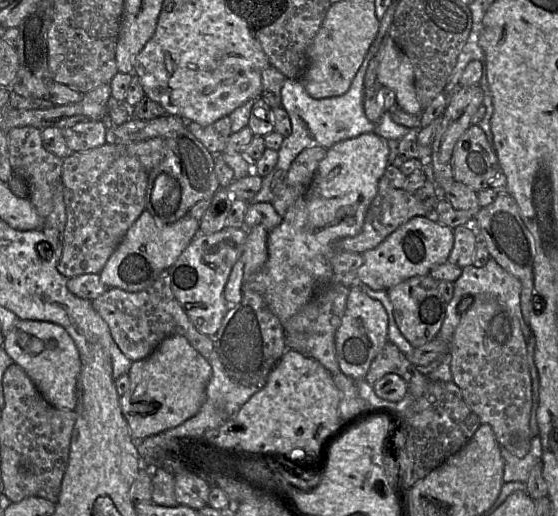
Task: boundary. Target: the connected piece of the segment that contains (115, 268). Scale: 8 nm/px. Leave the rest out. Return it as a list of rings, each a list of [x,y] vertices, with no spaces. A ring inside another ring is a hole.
[[[145,210],[129,228],[123,240],[107,261],[99,276],[108,288],[115,287],[128,292],[139,292],[150,287],[158,276],[168,270],[191,241],[198,235],[200,221],[185,216],[181,220],[166,225],[156,222]]]

